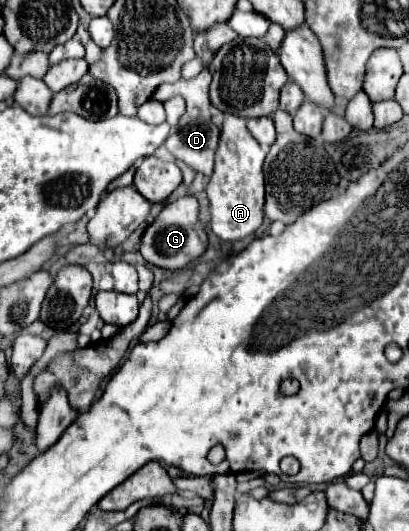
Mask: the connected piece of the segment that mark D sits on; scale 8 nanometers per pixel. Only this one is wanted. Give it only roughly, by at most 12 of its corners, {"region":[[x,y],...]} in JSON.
{"region":[[209,70],[171,84],[187,110],[167,150],[211,176],[219,128],[211,120]]}

